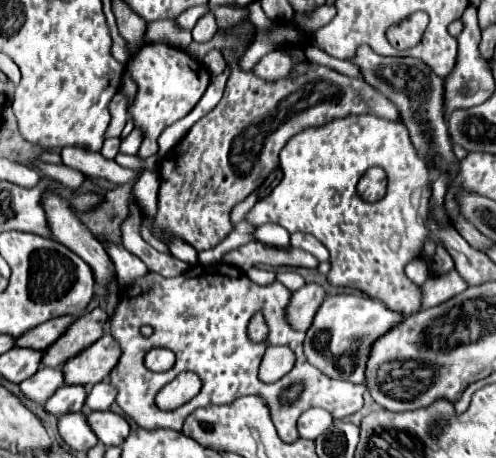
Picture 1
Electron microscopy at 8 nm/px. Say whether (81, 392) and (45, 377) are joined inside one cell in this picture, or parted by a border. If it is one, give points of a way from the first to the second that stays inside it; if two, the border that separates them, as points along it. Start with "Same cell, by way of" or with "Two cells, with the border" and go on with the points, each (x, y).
Two cells, with the border (45, 405), (45, 403), (54, 395), (54, 392), (56, 392), (58, 388), (61, 388), (65, 384)

